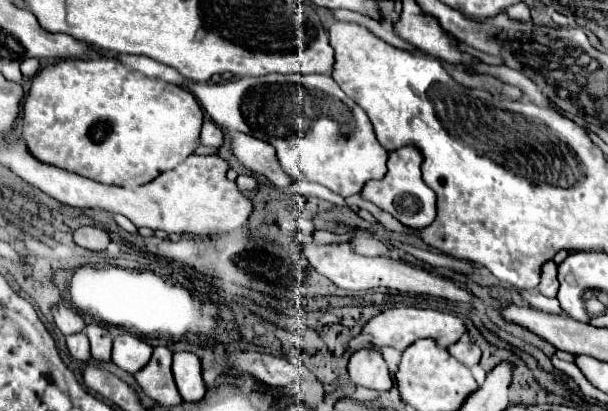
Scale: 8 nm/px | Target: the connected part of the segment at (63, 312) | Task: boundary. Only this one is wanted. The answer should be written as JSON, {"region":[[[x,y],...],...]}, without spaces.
{"region":[[[65,302],[55,304],[51,310],[53,310],[53,318],[55,318],[57,328],[59,328],[65,336],[75,334],[75,332],[81,332],[81,330],[85,328],[85,320],[83,320],[83,316],[81,316],[75,308],[67,306]]]}

